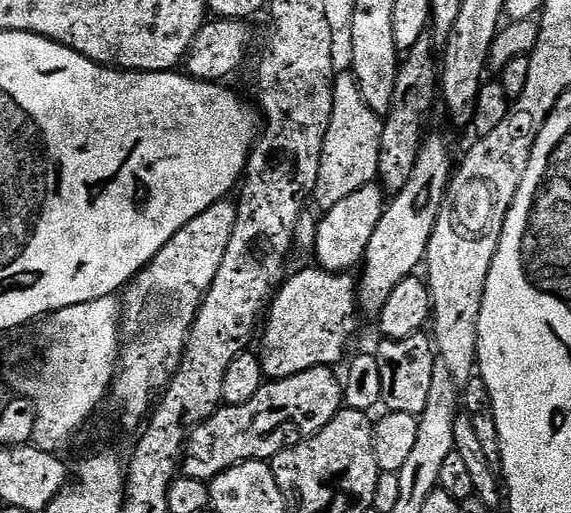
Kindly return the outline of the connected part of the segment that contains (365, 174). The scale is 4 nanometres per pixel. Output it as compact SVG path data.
M335 74L332 117L322 146L320 177L312 196L313 202L318 202L319 212L332 209L332 205L337 205L339 201L344 201L344 197L356 193L356 189L367 187L377 180L383 122L383 116L368 109L364 97L360 97L360 89L353 74Z

